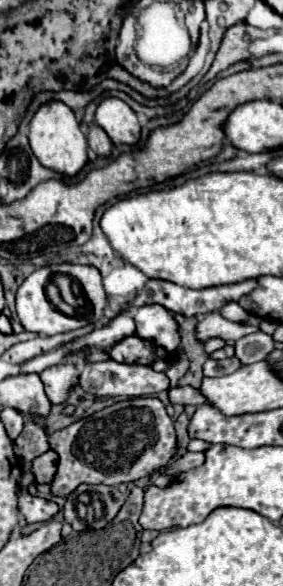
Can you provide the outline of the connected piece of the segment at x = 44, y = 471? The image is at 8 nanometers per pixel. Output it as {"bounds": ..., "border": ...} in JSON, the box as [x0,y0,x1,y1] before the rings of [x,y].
{"bounds":[32,450,58,484],"border":[[[48,450],[44,454],[40,454],[34,462],[32,462],[32,472],[38,484],[50,484],[54,474],[56,474],[56,466],[58,466],[58,456],[54,450]]]}

